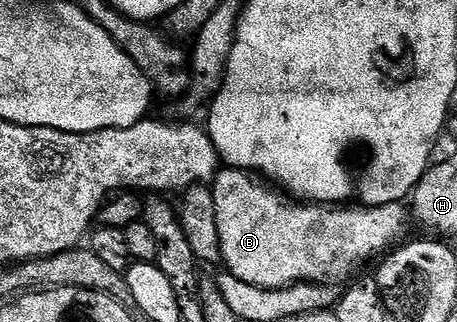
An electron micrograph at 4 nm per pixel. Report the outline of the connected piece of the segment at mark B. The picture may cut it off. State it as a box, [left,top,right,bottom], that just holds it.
[209,166,408,288]

